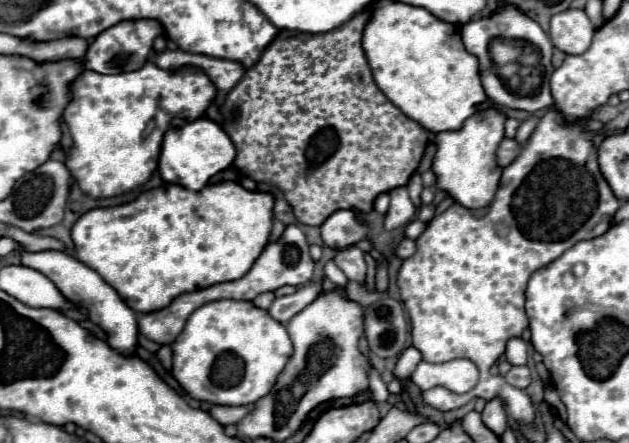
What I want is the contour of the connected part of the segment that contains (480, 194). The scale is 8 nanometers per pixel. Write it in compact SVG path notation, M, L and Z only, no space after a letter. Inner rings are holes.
M486 108L472 114L460 130L434 134L436 154L432 160L432 172L436 174L436 188L468 210L488 206L502 176L502 168L496 162L496 150L504 140L504 124L506 116L498 108Z

